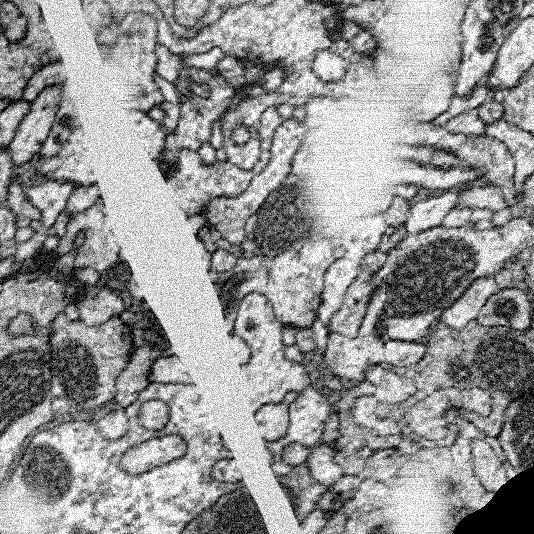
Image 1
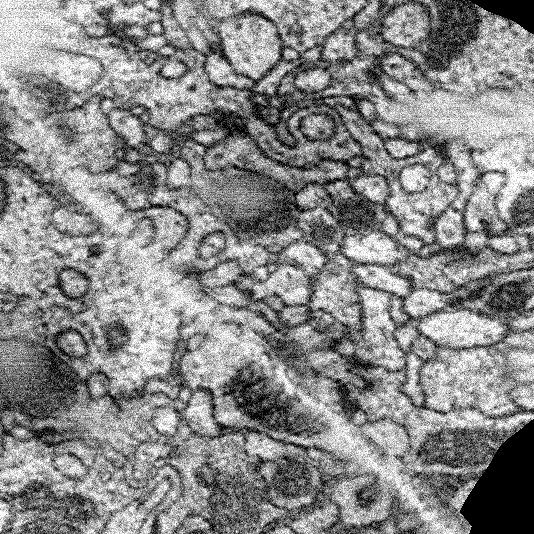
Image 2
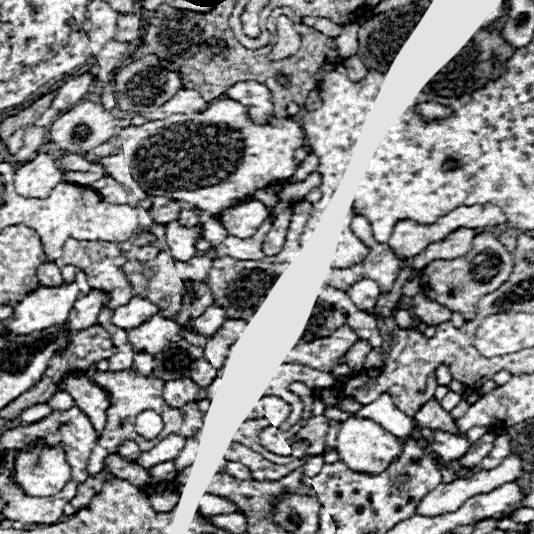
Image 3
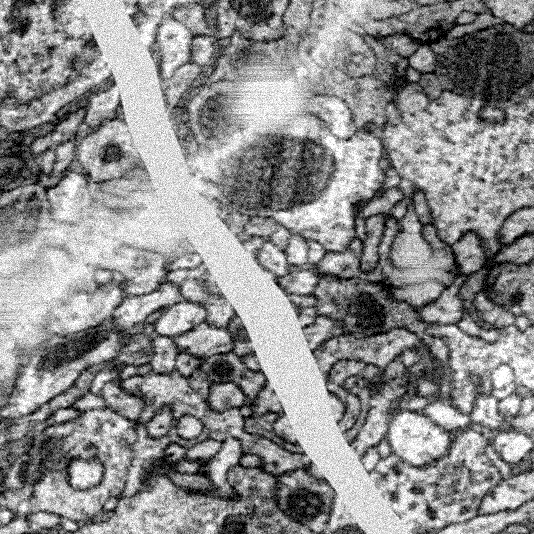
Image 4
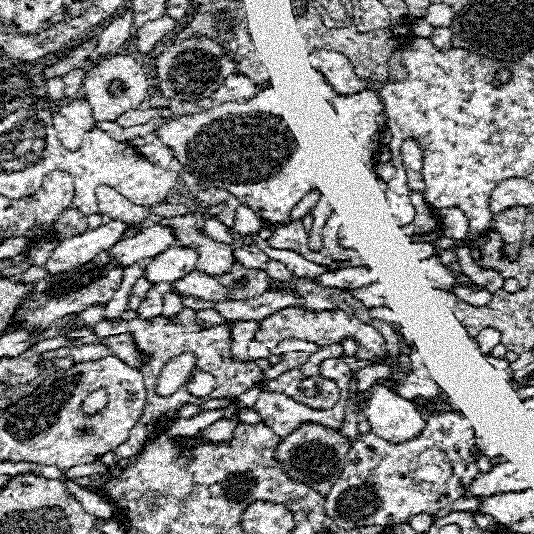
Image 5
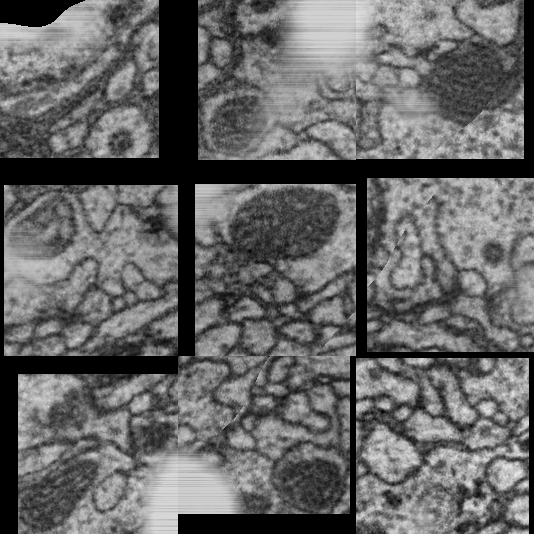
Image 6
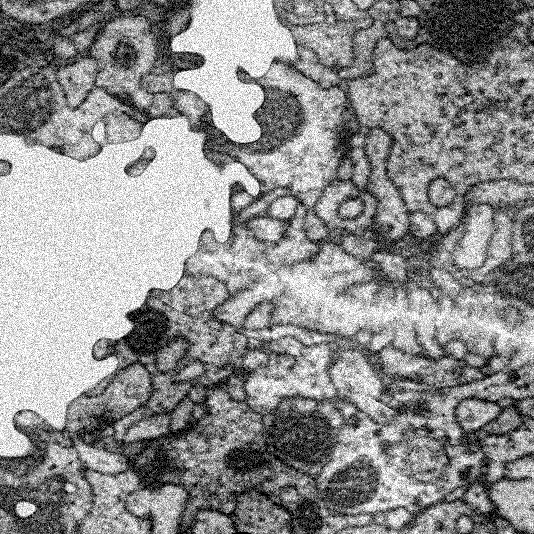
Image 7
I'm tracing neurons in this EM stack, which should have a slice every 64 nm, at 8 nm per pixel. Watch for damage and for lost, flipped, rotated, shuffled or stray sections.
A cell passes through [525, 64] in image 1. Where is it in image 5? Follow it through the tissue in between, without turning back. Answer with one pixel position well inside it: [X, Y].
[75, 251]

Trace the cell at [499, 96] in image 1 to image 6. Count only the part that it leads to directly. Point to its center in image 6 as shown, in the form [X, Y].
[20, 303]

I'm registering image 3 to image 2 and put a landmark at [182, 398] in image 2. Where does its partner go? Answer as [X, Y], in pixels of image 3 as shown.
[280, 106]

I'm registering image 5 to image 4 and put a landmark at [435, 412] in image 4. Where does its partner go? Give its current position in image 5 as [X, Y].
[416, 399]

